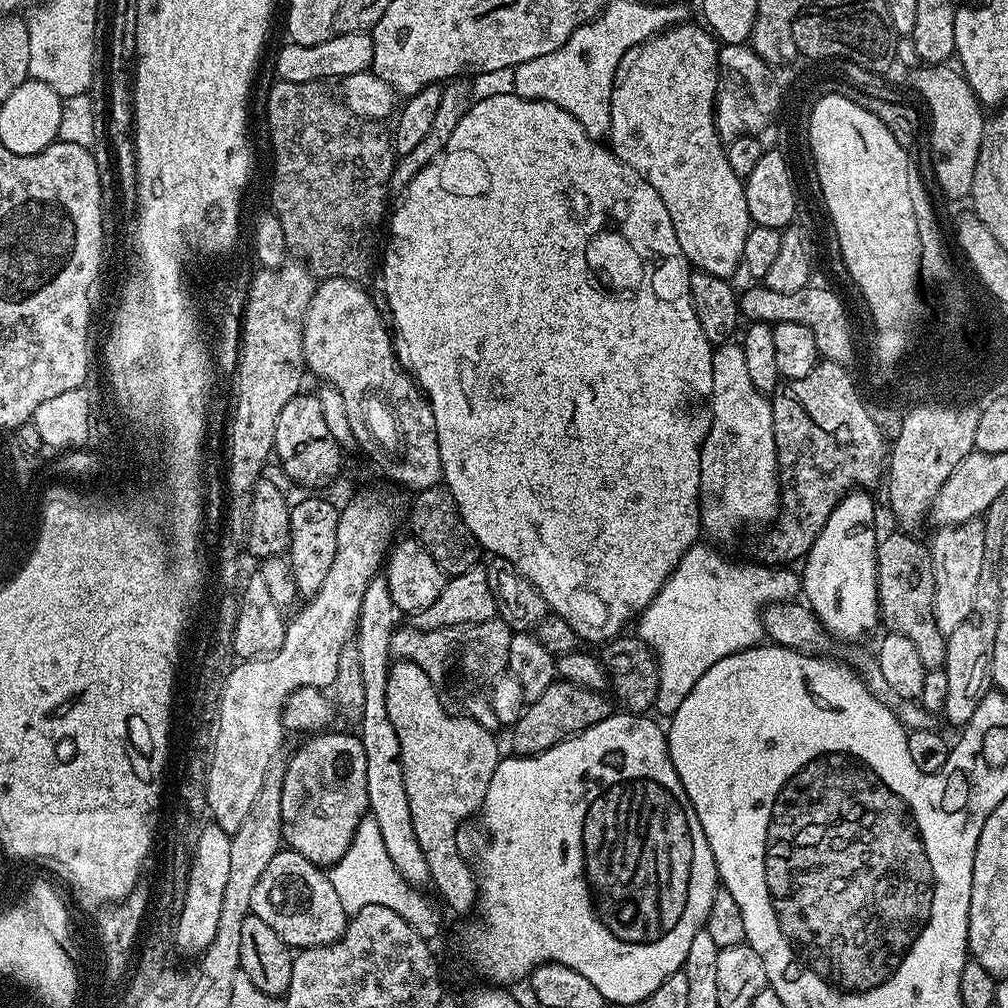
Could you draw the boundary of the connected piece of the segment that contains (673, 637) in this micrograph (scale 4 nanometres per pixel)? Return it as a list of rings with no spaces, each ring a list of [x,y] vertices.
[[[697,542],[672,571],[672,577],[662,586],[662,590],[646,606],[638,617],[638,635],[651,648],[658,662],[658,698],[655,711],[660,711],[664,718],[671,718],[682,706],[682,701],[690,690],[694,690],[694,682],[714,666],[714,662],[722,662],[730,654],[738,654],[747,648],[755,648],[765,639],[763,611],[769,604],[792,602],[801,595],[802,580],[792,573],[788,566],[761,566],[752,562],[749,568],[740,564],[731,564],[720,552],[711,548],[711,543]]]

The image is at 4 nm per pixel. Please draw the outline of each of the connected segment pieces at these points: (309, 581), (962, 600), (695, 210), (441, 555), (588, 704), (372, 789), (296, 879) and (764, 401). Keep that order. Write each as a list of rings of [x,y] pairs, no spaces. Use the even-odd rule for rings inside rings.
[[[308,494],[305,500],[300,500],[291,505],[290,516],[290,542],[286,559],[294,570],[294,582],[297,593],[310,598],[322,587],[326,573],[334,562],[334,546],[338,546],[338,520],[341,509],[328,500],[323,500],[323,495]]]
[[[983,519],[968,520],[964,524],[940,526],[935,529],[936,537],[930,540],[932,569],[934,570],[934,618],[938,630],[942,633],[953,632],[966,622],[974,606],[974,594],[978,594],[978,578],[982,574],[982,558],[986,548],[986,534]]]
[[[681,22],[664,29],[639,48],[626,50],[618,62],[610,98],[610,130],[607,139],[612,153],[629,164],[666,202],[670,222],[678,234],[678,246],[693,269],[732,278],[741,267],[746,234],[753,227],[744,197],[744,180],[726,162],[725,141],[716,129],[716,80],[720,76],[718,44],[711,31],[699,23]]]
[[[447,486],[422,488],[415,493],[412,509],[408,512],[408,524],[412,527],[411,535],[438,562],[445,577],[451,578],[458,574],[466,574],[476,564],[481,563],[482,549],[474,538],[470,526],[462,518],[458,506],[454,502],[454,494]]]
[[[557,679],[555,684],[543,692],[542,698],[531,701],[517,718],[511,729],[511,751],[517,756],[537,756],[539,752],[550,750],[550,746],[577,736],[582,730],[602,722],[602,718],[610,718],[613,711],[614,700],[611,695],[586,690],[582,686],[574,686],[570,682]]]
[[[378,574],[370,582],[370,586],[366,586],[366,594],[362,594],[360,618],[354,631],[358,666],[362,666],[364,696],[358,735],[366,750],[366,790],[370,815],[382,830],[386,852],[390,854],[390,860],[404,880],[413,886],[424,886],[429,883],[426,854],[422,854],[422,846],[418,846],[418,838],[414,838],[414,822],[410,818],[410,798],[406,798],[406,778],[402,774],[398,734],[394,734],[390,714],[386,714],[386,682],[392,656],[390,642],[401,620],[402,614],[394,606],[394,598],[390,598],[387,575]]]
[[[291,850],[276,852],[274,858],[270,858],[270,866],[262,870],[258,886],[254,886],[251,915],[262,918],[262,922],[266,922],[266,926],[293,950],[333,944],[342,938],[350,919],[328,872]]]
[[[736,342],[719,345],[712,353],[712,369],[712,429],[706,434],[700,451],[700,523],[703,531],[713,536],[713,541],[732,540],[751,524],[768,526],[775,521],[780,510],[780,467],[772,429],[772,402],[765,393],[758,390],[758,386],[754,386],[746,370],[743,347]]]

